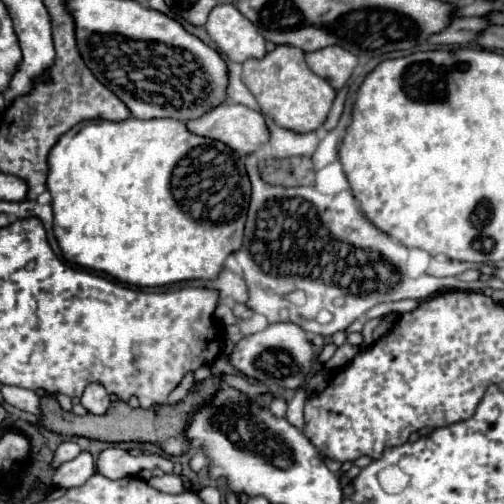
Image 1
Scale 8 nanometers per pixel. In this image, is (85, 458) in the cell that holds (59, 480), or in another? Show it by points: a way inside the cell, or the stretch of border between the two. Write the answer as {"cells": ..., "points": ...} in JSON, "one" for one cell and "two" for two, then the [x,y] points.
{"cells":"one","points":[[78,478]]}

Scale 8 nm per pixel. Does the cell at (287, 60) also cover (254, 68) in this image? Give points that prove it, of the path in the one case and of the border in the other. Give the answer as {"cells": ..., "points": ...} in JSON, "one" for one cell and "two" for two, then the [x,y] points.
{"cells":"one","points":[[269,58]]}

